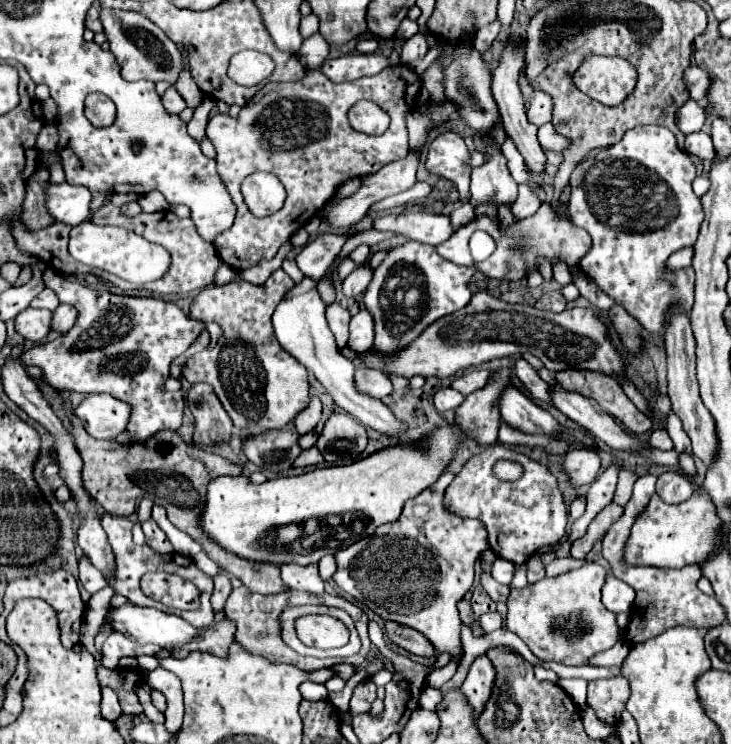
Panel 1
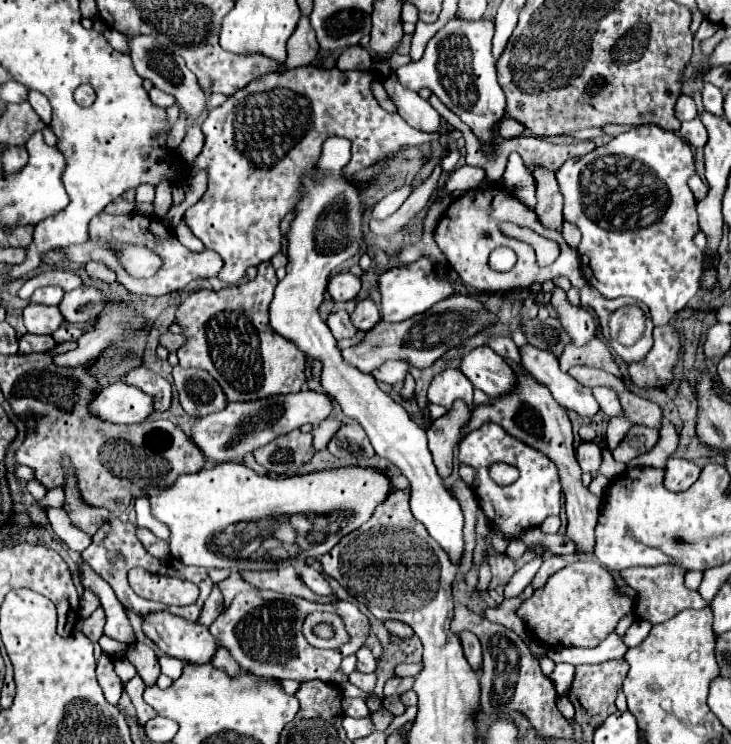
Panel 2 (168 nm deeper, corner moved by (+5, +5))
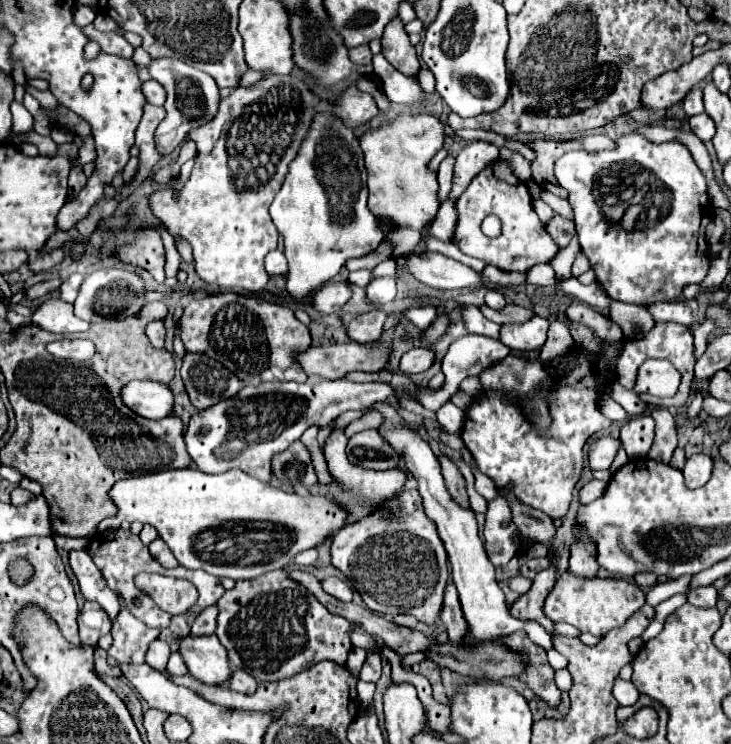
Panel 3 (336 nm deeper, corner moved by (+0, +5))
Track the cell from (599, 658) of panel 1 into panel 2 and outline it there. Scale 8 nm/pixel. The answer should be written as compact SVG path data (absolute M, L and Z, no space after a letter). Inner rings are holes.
M558 663L554 672L550 674L550 680L554 682L558 695L568 692L574 678L575 667L569 663Z

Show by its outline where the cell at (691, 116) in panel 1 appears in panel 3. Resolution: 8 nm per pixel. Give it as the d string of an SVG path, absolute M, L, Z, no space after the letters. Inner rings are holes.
M695 86L695 88L689 90L689 94L683 100L683 108L685 108L687 116L695 116L695 114L703 112L703 94L701 94L701 88Z

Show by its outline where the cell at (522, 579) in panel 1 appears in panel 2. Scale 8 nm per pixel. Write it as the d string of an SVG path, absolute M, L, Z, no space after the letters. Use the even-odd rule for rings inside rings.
M512 540L510 544L508 544L508 548L506 548L506 556L508 558L512 558L512 560L518 560L518 558L522 558L522 554L528 550L528 546L522 542L522 540Z

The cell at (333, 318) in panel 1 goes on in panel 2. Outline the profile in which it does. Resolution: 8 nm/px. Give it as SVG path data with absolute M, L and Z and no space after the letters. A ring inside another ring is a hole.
M344 310L332 312L332 314L328 316L326 324L328 324L328 328L332 330L332 334L334 334L334 338L336 338L336 340L352 338L352 336L358 332L358 330L352 326L352 322L350 322L348 312L344 312Z

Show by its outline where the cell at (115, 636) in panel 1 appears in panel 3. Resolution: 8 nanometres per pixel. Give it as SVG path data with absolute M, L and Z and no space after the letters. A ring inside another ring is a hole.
M75 550L69 552L69 562L73 568L73 574L81 586L81 594L85 600L95 600L101 604L101 608L115 618L117 608L119 608L119 600L117 594L113 594L113 590L109 590L105 586L105 580L101 578L101 572L97 570L97 566L93 564L93 560L89 558L87 550Z

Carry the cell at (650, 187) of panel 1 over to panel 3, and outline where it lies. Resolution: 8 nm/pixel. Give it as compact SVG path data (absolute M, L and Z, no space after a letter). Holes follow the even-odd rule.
M633 132L623 136L615 150L567 152L555 162L555 178L569 192L581 250L589 258L597 282L613 300L649 306L681 298L687 284L699 284L707 276L709 244L701 230L705 230L713 210L705 176L683 144L675 140L653 144L643 134Z

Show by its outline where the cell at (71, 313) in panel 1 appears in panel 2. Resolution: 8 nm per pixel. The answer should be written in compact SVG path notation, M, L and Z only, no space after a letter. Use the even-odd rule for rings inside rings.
M82 286L78 290L64 294L62 302L58 304L64 320L74 326L82 326L94 320L100 314L102 306L104 306L104 296L92 286Z

